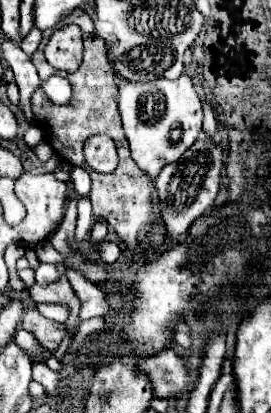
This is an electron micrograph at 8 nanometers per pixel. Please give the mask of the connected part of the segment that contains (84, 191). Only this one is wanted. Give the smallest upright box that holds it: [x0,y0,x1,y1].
[72,168,90,198]

